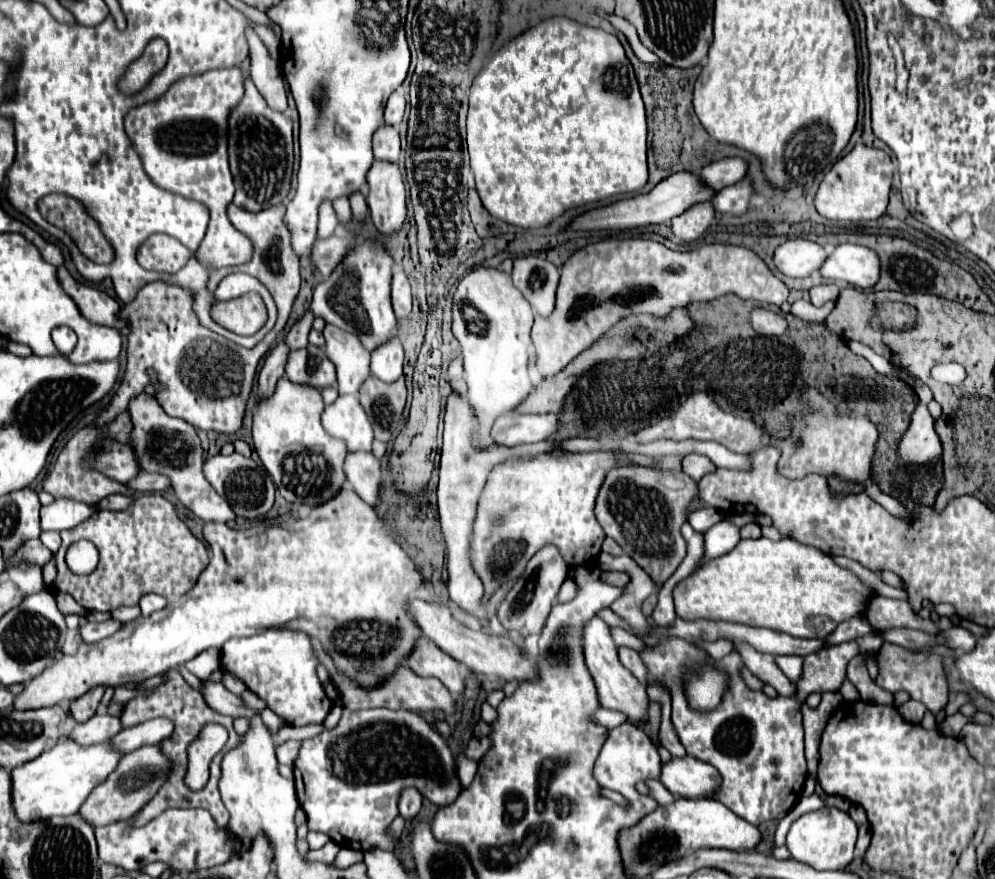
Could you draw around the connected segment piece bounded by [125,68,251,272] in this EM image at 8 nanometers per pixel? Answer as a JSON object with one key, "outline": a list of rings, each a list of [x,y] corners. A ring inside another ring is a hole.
{"outline":[[[229,68],[229,70],[211,70],[199,76],[189,76],[175,82],[163,98],[157,102],[149,102],[131,110],[125,116],[125,132],[131,138],[135,150],[143,160],[143,168],[147,176],[159,186],[167,188],[169,192],[181,194],[185,198],[193,198],[209,208],[211,220],[209,230],[195,252],[197,260],[209,270],[219,270],[225,266],[237,266],[251,260],[251,242],[239,230],[235,230],[227,218],[227,206],[233,200],[235,186],[229,172],[229,154],[227,154],[227,128],[229,128],[229,114],[243,100],[243,70]]]}

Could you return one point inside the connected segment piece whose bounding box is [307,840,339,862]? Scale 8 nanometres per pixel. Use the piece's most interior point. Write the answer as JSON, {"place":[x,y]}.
{"place":[328,853]}

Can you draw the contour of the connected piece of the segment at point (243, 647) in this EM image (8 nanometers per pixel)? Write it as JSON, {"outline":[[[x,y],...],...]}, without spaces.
{"outline":[[[271,628],[251,638],[231,638],[221,650],[221,668],[239,678],[291,726],[323,724],[333,706],[317,678],[317,666],[319,658],[315,658],[309,636],[287,628]]]}

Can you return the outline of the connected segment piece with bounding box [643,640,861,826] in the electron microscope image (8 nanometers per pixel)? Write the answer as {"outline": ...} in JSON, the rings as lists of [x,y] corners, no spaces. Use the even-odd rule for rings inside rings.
{"outline":[[[669,640],[667,644],[659,646],[659,650],[647,648],[649,652],[643,654],[643,662],[651,672],[649,682],[663,680],[665,684],[669,684],[673,696],[671,722],[681,744],[685,746],[685,752],[693,758],[709,762],[719,770],[721,784],[711,794],[711,798],[723,802],[729,810],[733,810],[739,818],[747,820],[753,826],[783,818],[797,804],[807,778],[801,706],[813,692],[839,692],[847,662],[861,652],[859,644],[843,642],[839,646],[823,648],[811,656],[805,656],[803,676],[799,682],[795,682],[795,694],[767,698],[761,690],[755,692],[743,684],[739,676],[743,662],[737,652],[725,656],[723,660],[713,660],[705,650],[687,646],[685,640],[683,644],[675,642],[677,640]],[[697,666],[713,666],[719,672],[727,674],[727,690],[717,710],[691,710],[687,702],[687,674],[693,674]]]}

